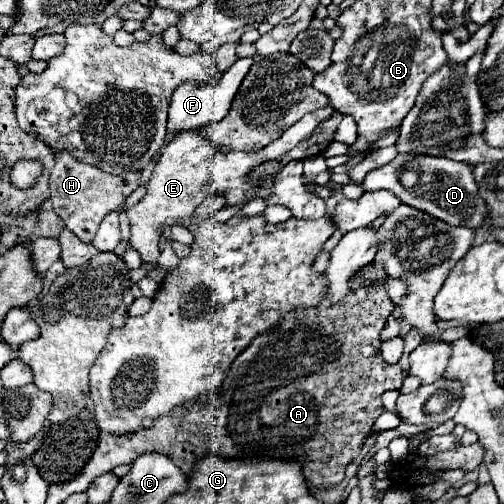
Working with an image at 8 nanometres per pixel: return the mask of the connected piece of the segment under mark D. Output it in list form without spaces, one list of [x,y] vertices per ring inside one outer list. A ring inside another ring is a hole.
[[[398,154],[392,162],[370,170],[364,176],[362,182],[364,190],[390,190],[394,192],[404,204],[424,210],[448,224],[464,224],[468,228],[480,228],[486,224],[488,214],[484,208],[484,200],[480,200],[480,194],[476,192],[474,176],[472,176],[472,166],[464,162],[454,162],[450,158],[440,158],[440,156],[414,156],[414,154]],[[404,170],[416,172],[416,184],[412,188],[406,188],[400,180]]]

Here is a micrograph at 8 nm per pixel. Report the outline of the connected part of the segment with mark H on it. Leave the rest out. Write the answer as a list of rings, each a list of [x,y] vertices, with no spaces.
[[[70,152],[56,154],[56,166],[52,168],[49,181],[53,210],[56,210],[56,214],[64,220],[64,224],[86,244],[94,240],[100,220],[108,212],[118,210],[128,198],[128,194],[136,190],[136,186],[140,184],[138,174],[134,172],[124,172],[122,176],[114,176],[108,172],[102,172],[96,166],[78,162]]]

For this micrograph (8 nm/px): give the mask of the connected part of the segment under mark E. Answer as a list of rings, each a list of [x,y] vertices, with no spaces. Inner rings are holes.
[[[324,106],[316,112],[306,114],[300,122],[292,124],[288,130],[284,130],[284,134],[274,140],[272,144],[268,144],[266,148],[260,148],[258,152],[240,152],[240,150],[232,150],[232,148],[216,148],[206,136],[202,136],[200,130],[184,130],[180,134],[176,134],[170,144],[164,148],[160,160],[156,162],[154,170],[152,170],[152,178],[146,186],[146,196],[134,204],[132,208],[128,208],[128,220],[130,220],[130,246],[134,250],[138,250],[138,254],[142,256],[142,260],[146,264],[154,264],[160,256],[160,248],[158,248],[158,238],[160,238],[160,226],[166,224],[168,218],[190,218],[196,210],[196,206],[202,204],[204,198],[208,196],[224,196],[226,204],[224,206],[238,206],[248,202],[248,196],[252,194],[250,200],[256,198],[268,198],[274,190],[274,182],[278,174],[270,174],[258,180],[248,180],[248,172],[268,160],[280,160],[288,150],[292,150],[298,142],[302,142],[304,138],[312,136],[312,132],[316,130],[316,126],[324,120],[328,120],[334,114],[332,106]]]

